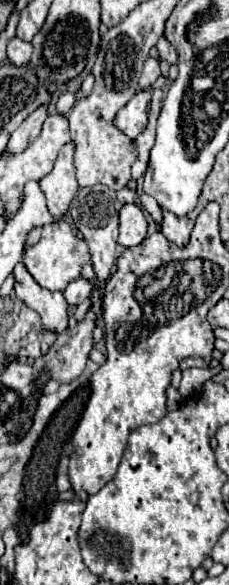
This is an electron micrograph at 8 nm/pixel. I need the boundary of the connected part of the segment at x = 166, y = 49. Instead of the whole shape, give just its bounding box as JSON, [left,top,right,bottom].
[156,37,178,65]

